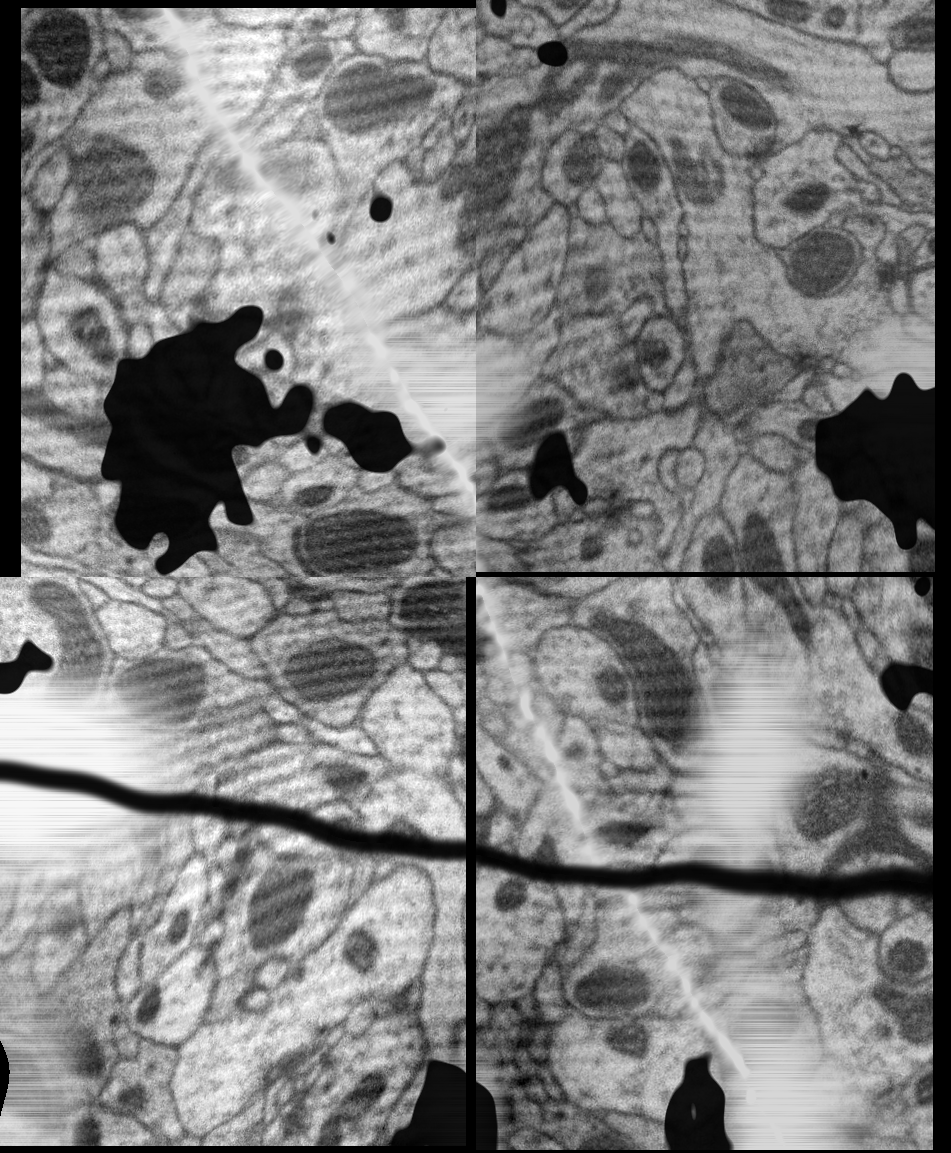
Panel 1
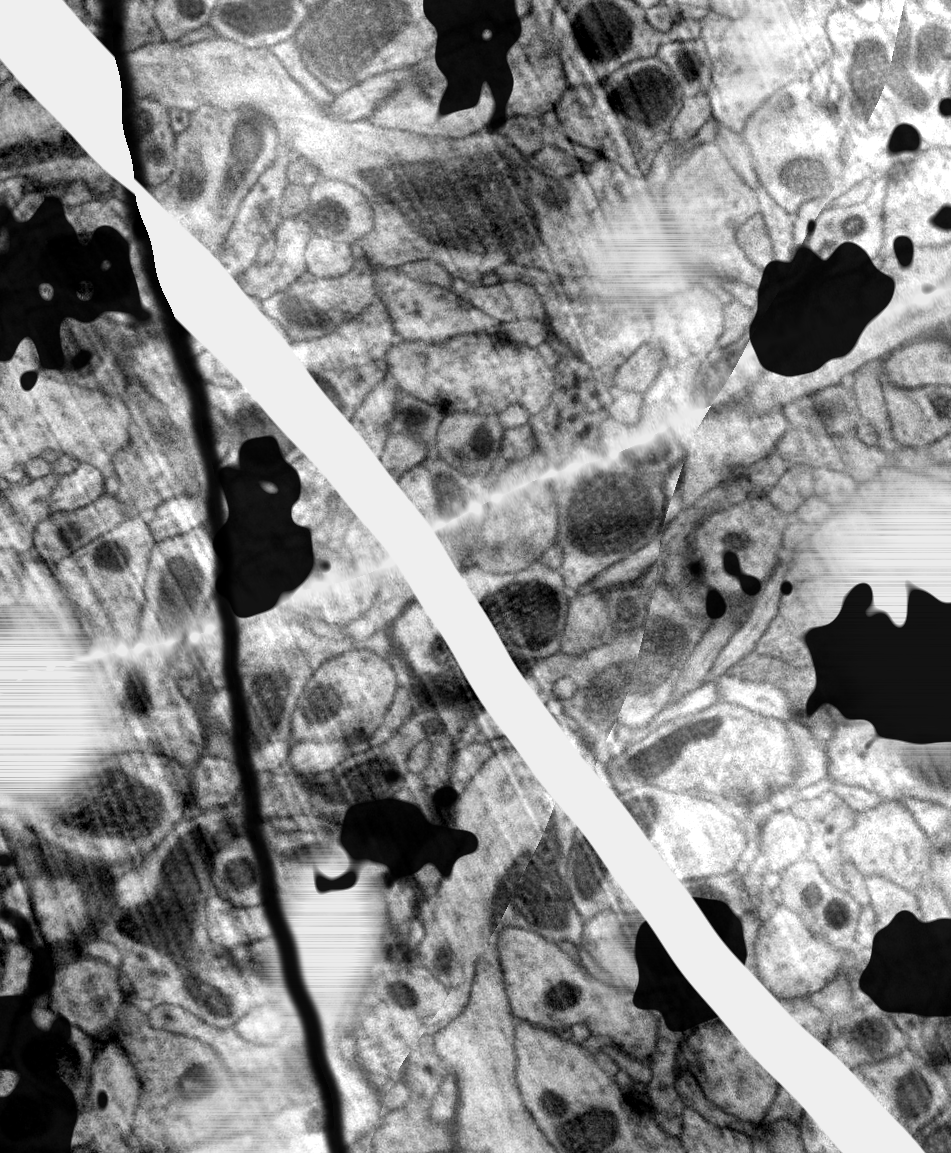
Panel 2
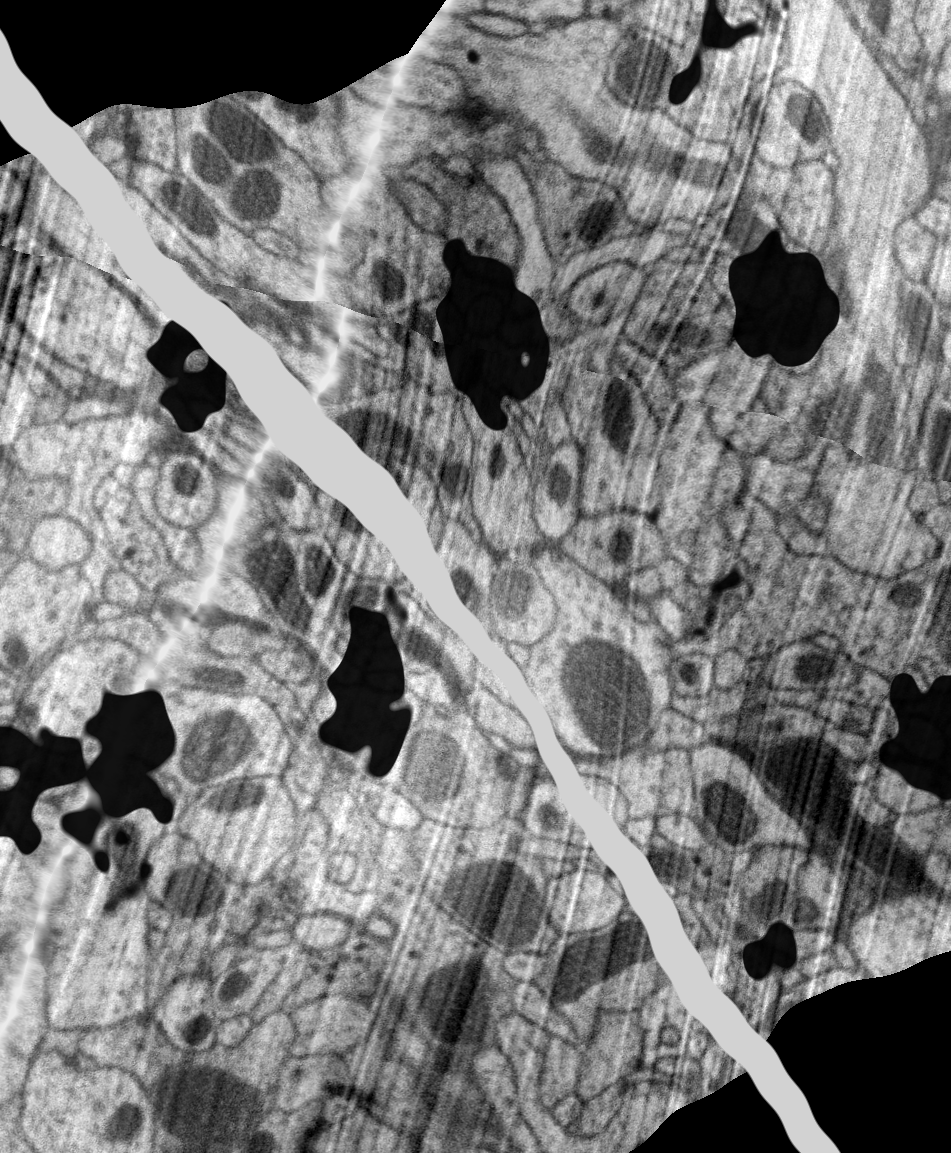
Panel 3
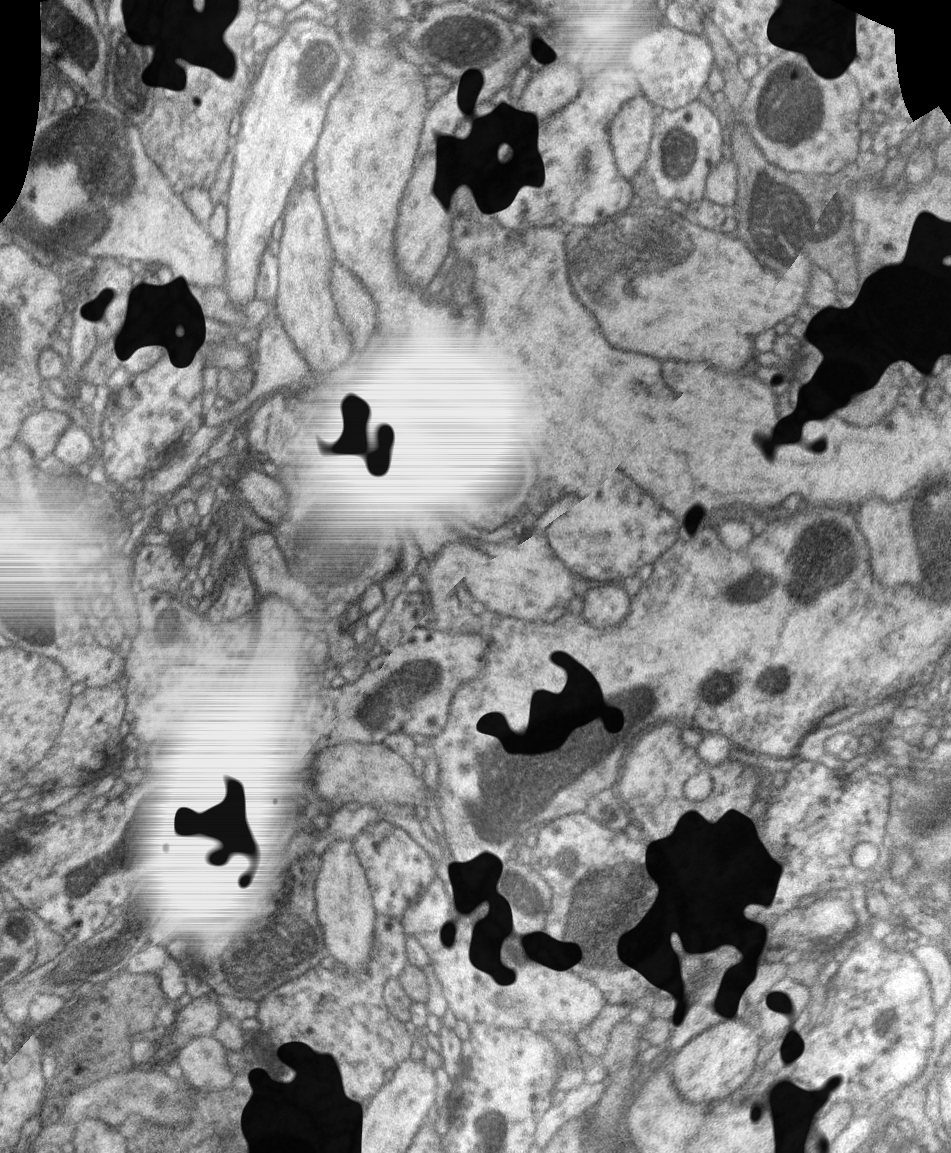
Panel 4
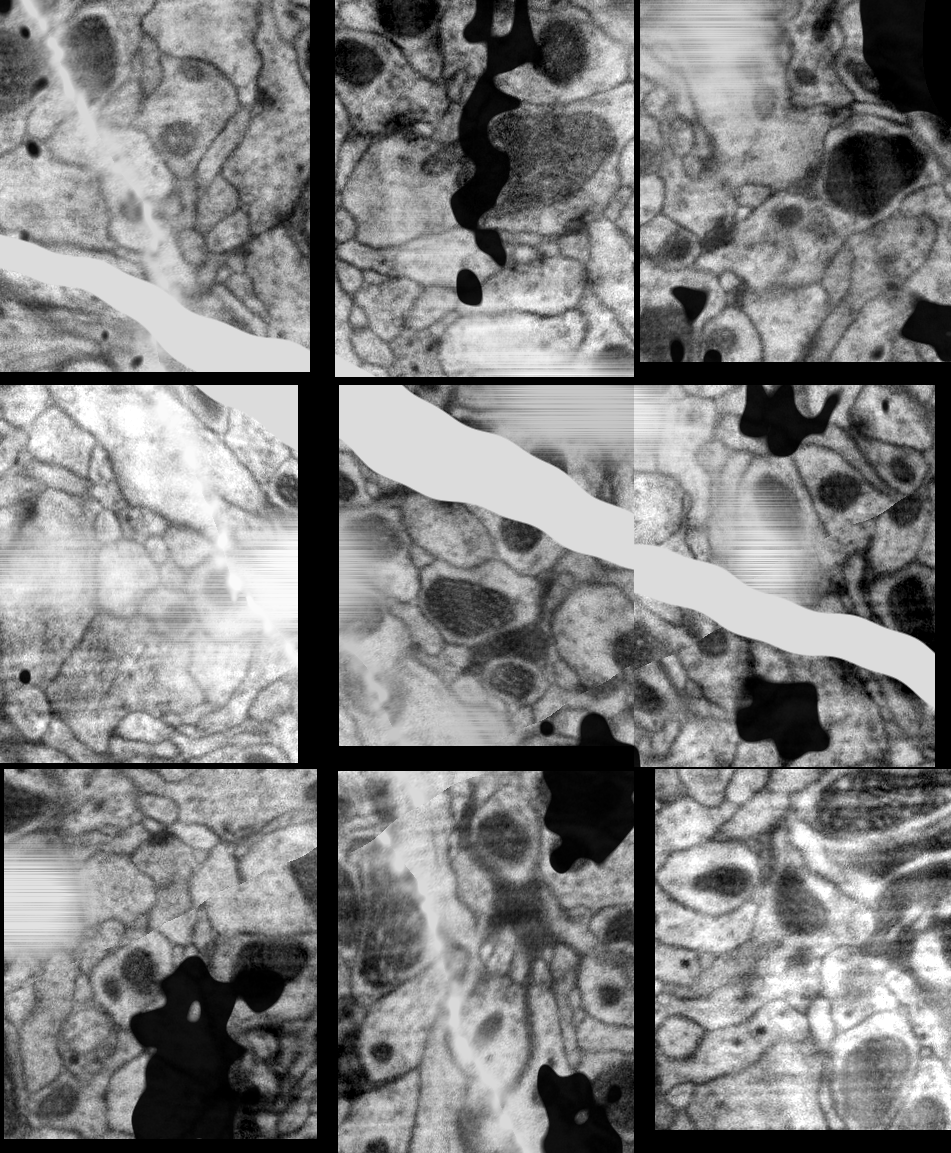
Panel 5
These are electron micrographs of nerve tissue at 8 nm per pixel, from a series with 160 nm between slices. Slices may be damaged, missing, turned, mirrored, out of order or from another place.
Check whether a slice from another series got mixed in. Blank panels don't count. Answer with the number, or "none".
4

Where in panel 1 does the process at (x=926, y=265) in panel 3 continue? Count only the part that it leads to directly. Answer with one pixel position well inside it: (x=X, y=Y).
(x=602, y=5)

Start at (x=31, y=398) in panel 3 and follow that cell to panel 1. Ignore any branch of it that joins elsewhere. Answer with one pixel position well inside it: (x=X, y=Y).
(x=876, y=1033)

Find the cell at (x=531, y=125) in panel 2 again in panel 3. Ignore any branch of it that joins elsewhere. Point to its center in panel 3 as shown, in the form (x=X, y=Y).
(x=919, y=320)

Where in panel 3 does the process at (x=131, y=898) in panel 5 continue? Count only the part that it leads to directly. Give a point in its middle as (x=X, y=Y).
(x=331, y=1024)

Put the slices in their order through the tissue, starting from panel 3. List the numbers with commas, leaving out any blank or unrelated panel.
3, 1, 2, 5

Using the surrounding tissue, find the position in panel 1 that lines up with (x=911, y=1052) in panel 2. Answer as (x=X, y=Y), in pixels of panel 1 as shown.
(x=94, y=1129)

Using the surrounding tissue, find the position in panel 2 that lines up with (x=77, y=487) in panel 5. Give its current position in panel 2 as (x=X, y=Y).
(x=910, y=463)

